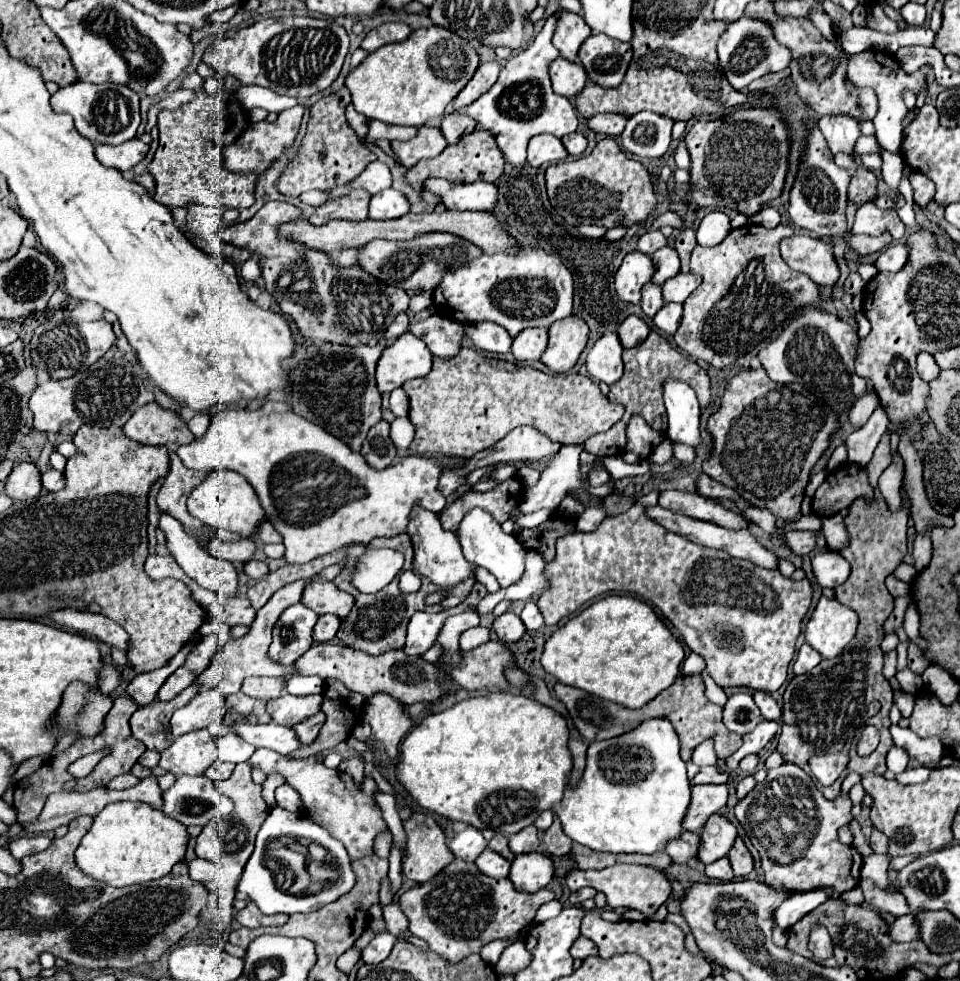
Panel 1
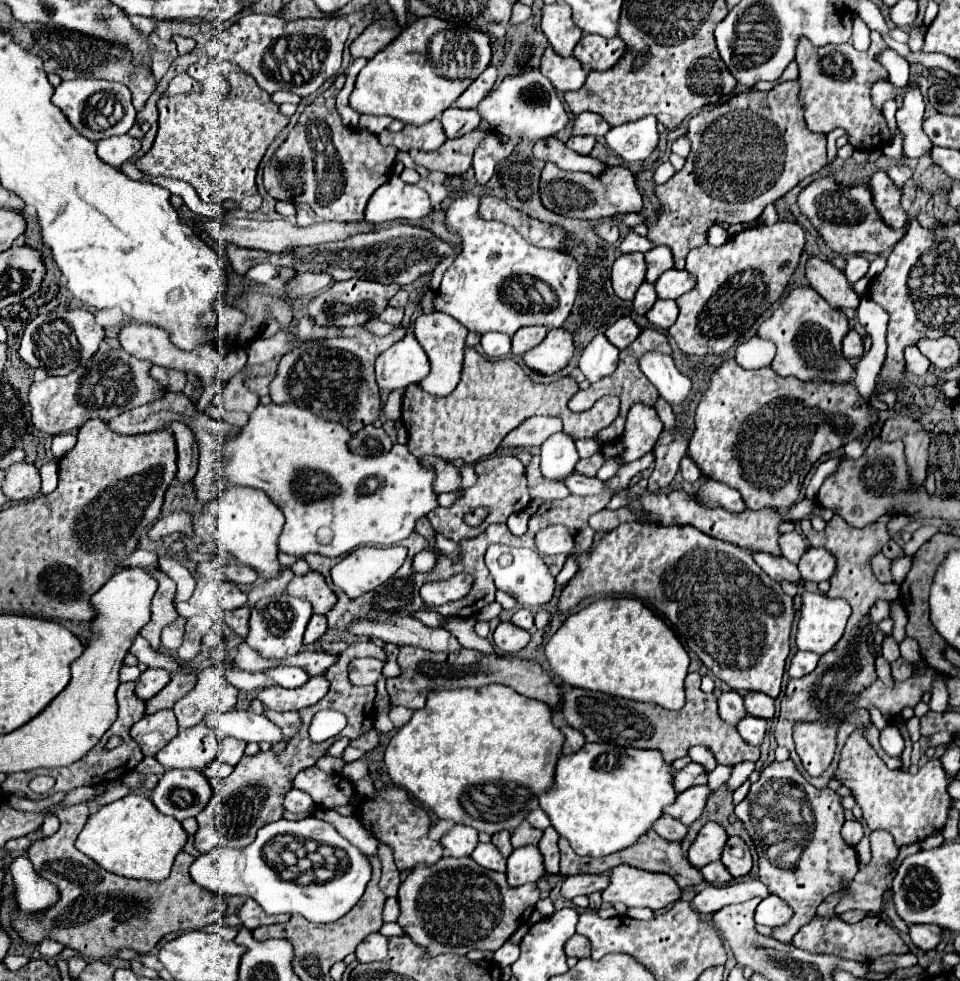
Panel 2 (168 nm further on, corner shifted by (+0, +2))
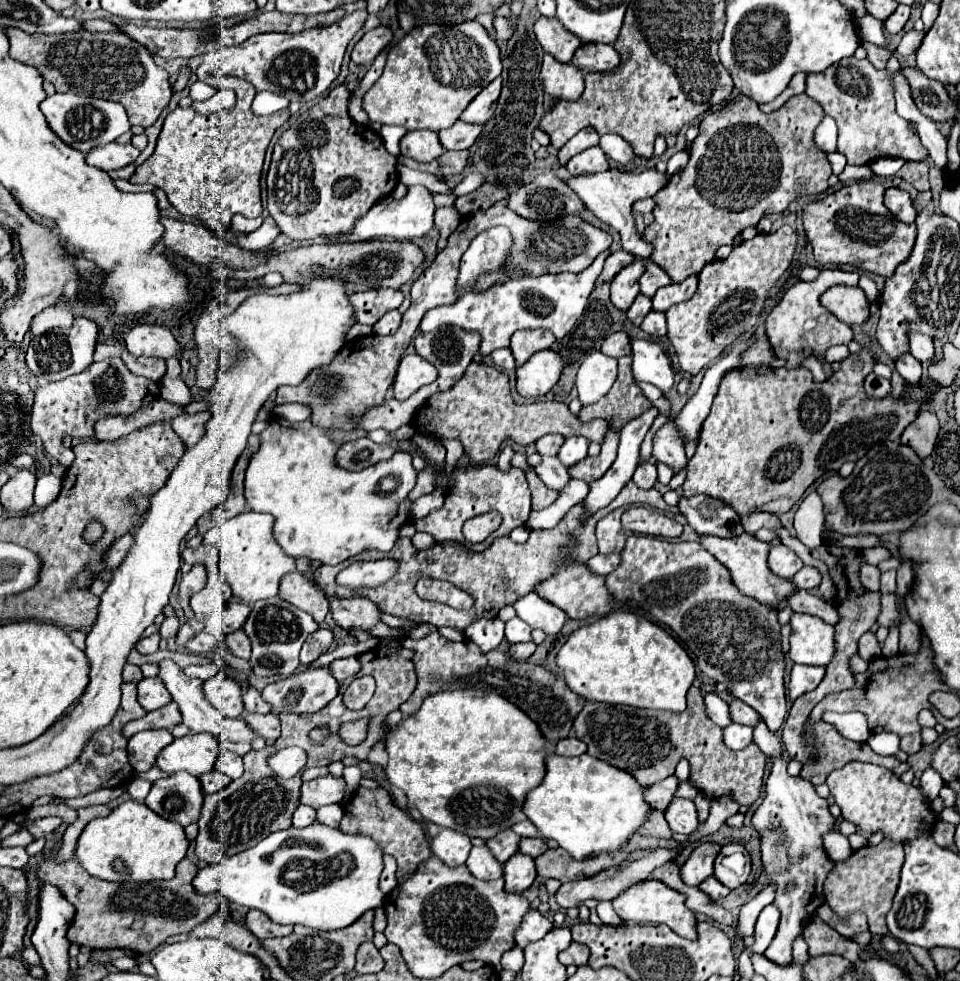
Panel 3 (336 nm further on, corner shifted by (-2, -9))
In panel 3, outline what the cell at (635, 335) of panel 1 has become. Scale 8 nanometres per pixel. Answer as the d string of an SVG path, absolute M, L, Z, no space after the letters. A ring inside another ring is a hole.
M615 332L611 336L605 338L601 352L611 356L611 358L621 358L621 356L629 356L631 354L631 338L627 332Z

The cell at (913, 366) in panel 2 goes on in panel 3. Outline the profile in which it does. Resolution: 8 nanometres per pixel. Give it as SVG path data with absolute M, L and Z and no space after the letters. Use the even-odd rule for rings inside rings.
M911 354L899 356L897 362L895 362L895 366L897 366L897 372L903 376L903 380L907 384L917 384L921 380L921 374L923 374L921 362L915 360Z

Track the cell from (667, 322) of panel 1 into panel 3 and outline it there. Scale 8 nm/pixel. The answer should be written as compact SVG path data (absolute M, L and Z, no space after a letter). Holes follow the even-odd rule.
M649 312L641 324L641 330L647 332L649 336L653 338L663 338L667 334L667 320L665 320L665 314L661 312Z

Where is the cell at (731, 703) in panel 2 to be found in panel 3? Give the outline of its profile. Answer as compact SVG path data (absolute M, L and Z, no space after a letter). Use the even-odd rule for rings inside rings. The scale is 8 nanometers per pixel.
M707 694L705 696L705 704L707 704L707 712L709 712L709 718L721 726L721 728L727 728L727 724L731 724L731 714L729 714L729 708L727 708L727 702L723 698L719 698L717 694Z

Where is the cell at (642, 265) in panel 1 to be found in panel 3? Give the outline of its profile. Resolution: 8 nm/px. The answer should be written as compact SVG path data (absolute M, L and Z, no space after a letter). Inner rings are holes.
M635 260L611 280L611 302L615 308L629 310L635 296L639 294L639 278L643 276L643 272L645 264L641 260Z

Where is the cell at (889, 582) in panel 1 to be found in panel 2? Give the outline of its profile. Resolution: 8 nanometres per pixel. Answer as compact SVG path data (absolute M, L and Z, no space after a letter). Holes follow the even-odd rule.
M873 559L873 573L881 583L891 583L891 561L889 559Z

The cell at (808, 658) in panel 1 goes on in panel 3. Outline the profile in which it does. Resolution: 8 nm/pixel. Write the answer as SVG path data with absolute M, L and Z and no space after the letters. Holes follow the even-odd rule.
M795 664L791 670L791 680L789 680L789 696L791 700L799 698L805 692L811 692L815 686L819 686L819 682L823 680L825 668L815 668L815 666L803 666L803 664Z

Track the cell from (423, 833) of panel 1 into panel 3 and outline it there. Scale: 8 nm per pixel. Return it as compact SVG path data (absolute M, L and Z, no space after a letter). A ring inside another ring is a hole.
M359 788L353 794L353 798L343 806L343 810L345 810L345 816L339 826L341 832L365 834L365 836L371 836L373 840L377 840L377 844L381 846L381 850L385 854L395 856L399 880L413 874L419 868L419 864L423 864L423 860L431 858L431 848L427 844L421 824L415 822L409 814L405 814L401 808L397 808L391 800L391 794L385 788L377 788L377 790Z

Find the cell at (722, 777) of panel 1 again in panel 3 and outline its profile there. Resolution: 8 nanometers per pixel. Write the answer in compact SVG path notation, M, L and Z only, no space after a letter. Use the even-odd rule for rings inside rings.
M671 776L671 778L667 778L667 780L661 780L661 782L653 784L653 786L645 792L645 800L647 800L653 808L657 808L657 810L665 810L665 808L669 806L669 802L673 800L677 788L679 788L677 776Z

